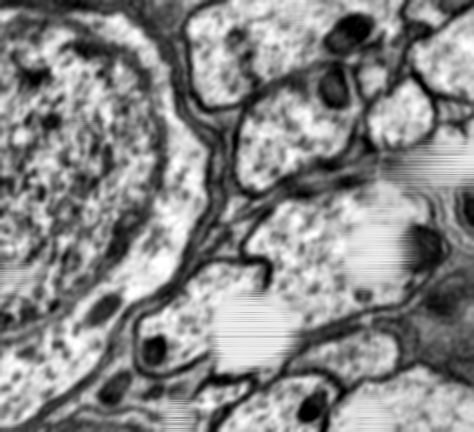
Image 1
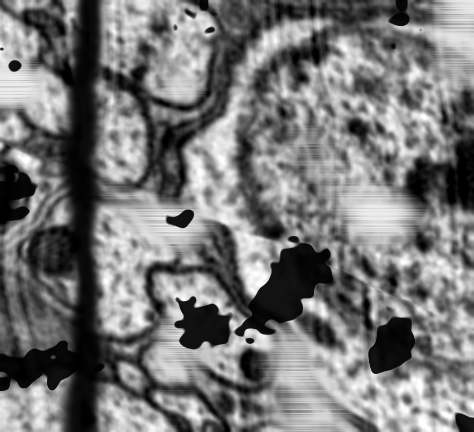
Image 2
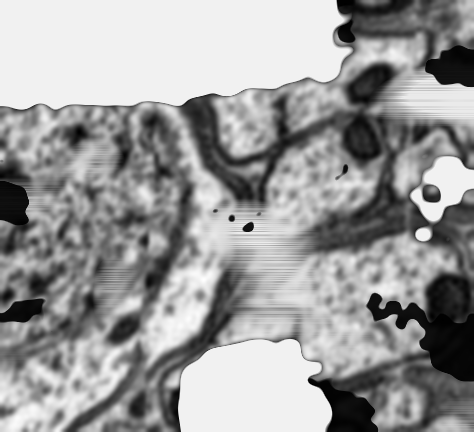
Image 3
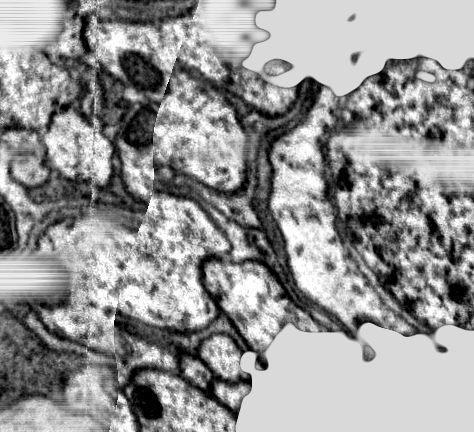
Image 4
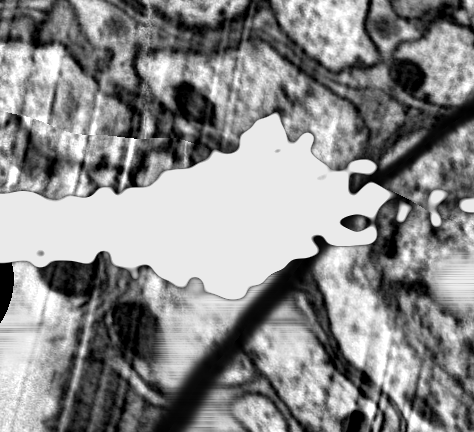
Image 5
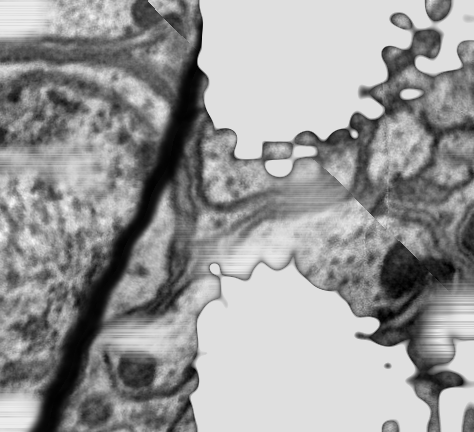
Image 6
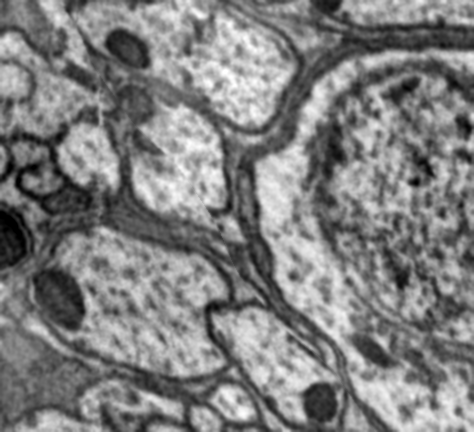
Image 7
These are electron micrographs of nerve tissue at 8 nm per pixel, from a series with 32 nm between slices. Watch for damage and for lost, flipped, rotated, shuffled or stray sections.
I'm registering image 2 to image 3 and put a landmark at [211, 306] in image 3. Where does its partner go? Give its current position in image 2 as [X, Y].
[238, 268]

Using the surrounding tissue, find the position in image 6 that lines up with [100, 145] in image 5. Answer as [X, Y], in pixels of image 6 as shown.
[471, 105]

